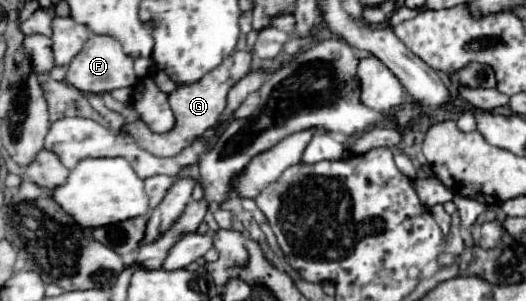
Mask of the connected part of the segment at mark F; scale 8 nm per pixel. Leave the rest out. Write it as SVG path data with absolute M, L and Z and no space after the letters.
M91 35L81 53L75 55L75 59L71 61L65 81L83 93L107 93L117 87L133 87L137 83L137 75L133 69L133 57L123 53L121 43L117 39Z

